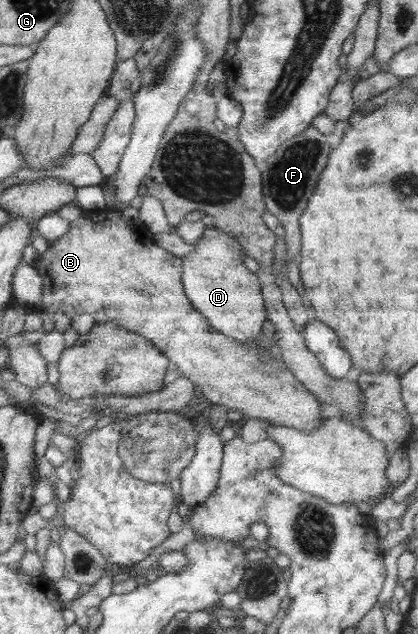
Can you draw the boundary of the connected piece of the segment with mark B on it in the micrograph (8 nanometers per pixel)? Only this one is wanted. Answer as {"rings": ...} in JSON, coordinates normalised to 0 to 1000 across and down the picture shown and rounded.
{"rings":[[[256,328],[232,334],[201,331],[187,345],[165,350],[165,363],[158,366],[158,371],[139,375],[127,383],[117,382],[115,393],[100,399],[100,405],[91,405],[91,412],[86,412],[81,421],[93,434],[100,435],[100,438],[110,438],[115,445],[115,453],[105,450],[105,453],[100,453],[100,465],[96,465],[96,470],[100,470],[96,472],[100,486],[110,486],[110,492],[124,500],[134,498],[134,495],[156,495],[172,505],[179,498],[191,498],[191,495],[215,495],[215,498],[225,502],[227,509],[278,508],[282,514],[292,514],[292,517],[299,517],[311,524],[337,527],[344,533],[359,536],[378,552],[385,552],[404,565],[407,571],[421,574],[428,593],[445,595],[469,609],[478,609],[483,618],[478,620],[476,628],[490,629],[502,636],[536,639],[545,642],[545,647],[550,644],[572,647],[584,659],[622,661],[636,664],[646,670],[687,672],[720,680],[751,680],[751,677],[770,667],[770,661],[780,661],[770,656],[770,634],[761,634],[761,628],[756,628],[746,618],[732,615],[720,603],[708,599],[708,595],[684,582],[682,573],[675,571],[672,566],[632,571],[620,562],[617,543],[603,543],[603,539],[598,539],[598,543],[579,543],[579,539],[565,539],[560,533],[550,533],[550,530],[543,532],[512,521],[512,517],[493,508],[493,502],[483,502],[483,495],[455,479],[455,473],[450,473],[445,464],[440,464],[440,454],[435,445],[431,445],[431,442],[435,442],[435,426],[431,426],[431,423],[435,423],[433,407],[421,405],[416,401],[373,385],[359,385],[354,375],[342,379],[340,369],[335,369],[335,363],[330,363],[330,356],[323,356],[316,347],[297,342],[297,353],[287,355],[270,352],[256,345],[256,331]]]}

